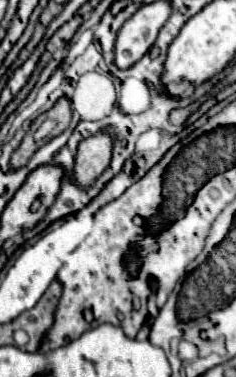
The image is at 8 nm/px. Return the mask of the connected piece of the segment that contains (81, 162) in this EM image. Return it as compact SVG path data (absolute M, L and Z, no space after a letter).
M97 133L81 141L75 155L75 167L73 167L73 181L79 187L87 189L109 167L111 145L113 143L107 133Z

